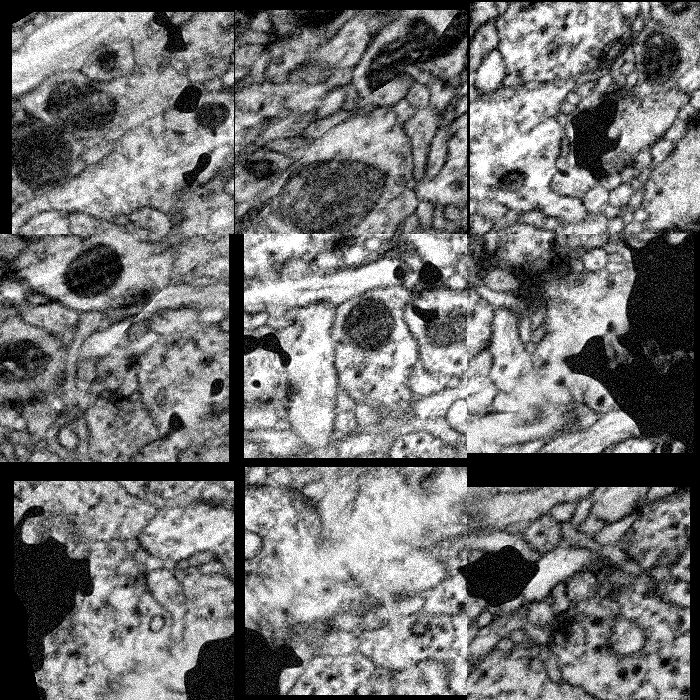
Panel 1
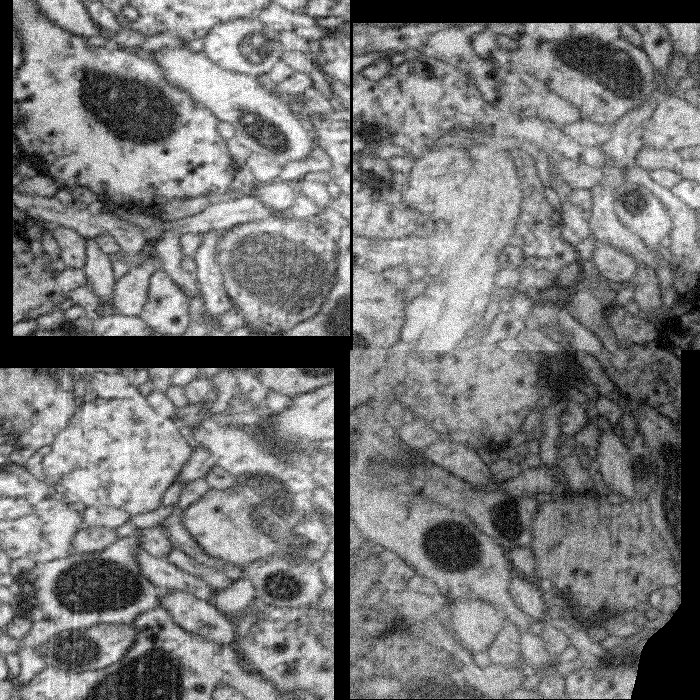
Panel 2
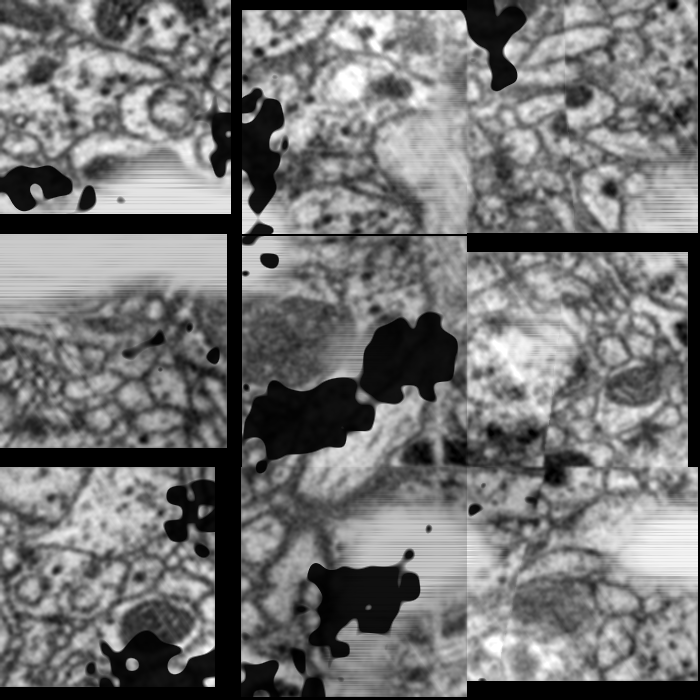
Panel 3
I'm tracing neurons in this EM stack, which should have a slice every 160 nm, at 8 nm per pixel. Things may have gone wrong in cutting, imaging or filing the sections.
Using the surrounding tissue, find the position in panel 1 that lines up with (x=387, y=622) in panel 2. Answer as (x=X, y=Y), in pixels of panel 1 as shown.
(x=151, y=198)

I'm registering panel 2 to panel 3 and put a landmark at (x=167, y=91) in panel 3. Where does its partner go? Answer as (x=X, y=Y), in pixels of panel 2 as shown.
(x=259, y=25)

